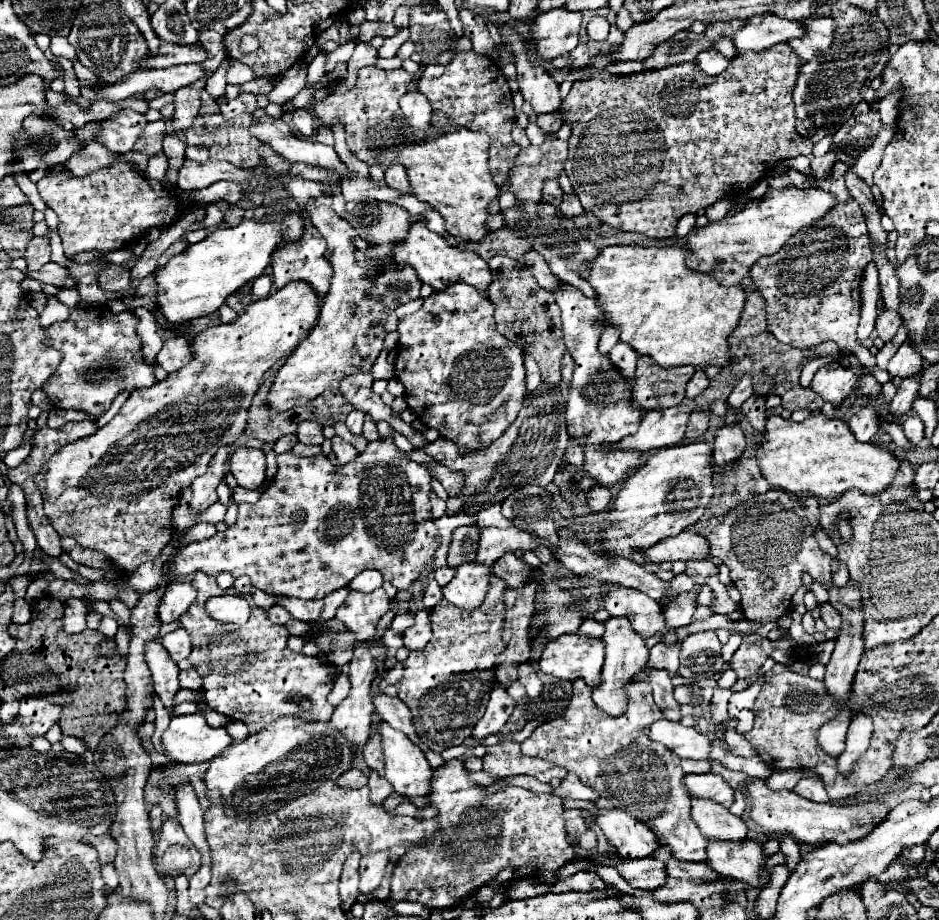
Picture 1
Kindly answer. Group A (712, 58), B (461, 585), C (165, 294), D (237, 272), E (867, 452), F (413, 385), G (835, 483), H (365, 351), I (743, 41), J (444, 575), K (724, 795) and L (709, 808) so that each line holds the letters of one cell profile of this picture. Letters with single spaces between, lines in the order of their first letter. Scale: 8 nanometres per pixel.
A
B
C D
E G
F
H
I
J
K
L

